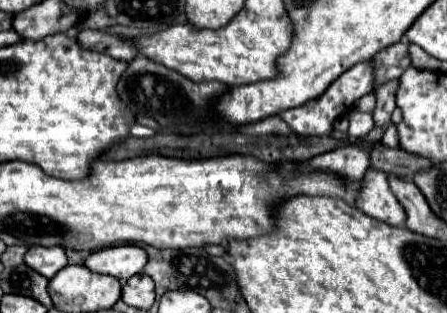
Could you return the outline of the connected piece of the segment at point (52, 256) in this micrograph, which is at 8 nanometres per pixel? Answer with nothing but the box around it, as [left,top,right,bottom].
[26,247,66,279]

